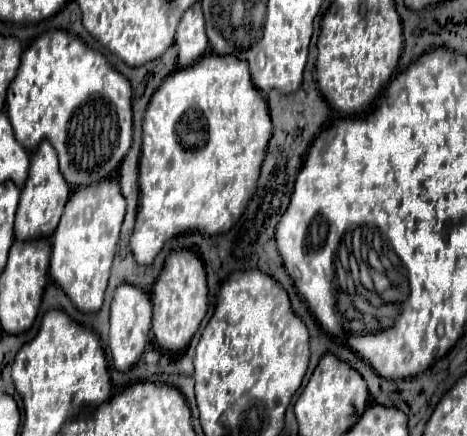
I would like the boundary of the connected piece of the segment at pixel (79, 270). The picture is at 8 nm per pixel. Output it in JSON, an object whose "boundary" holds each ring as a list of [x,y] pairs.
{"boundary":[[[104,180],[90,188],[76,188],[64,208],[62,220],[52,236],[50,276],[80,312],[94,314],[102,308],[124,212],[126,200],[116,180]]]}

